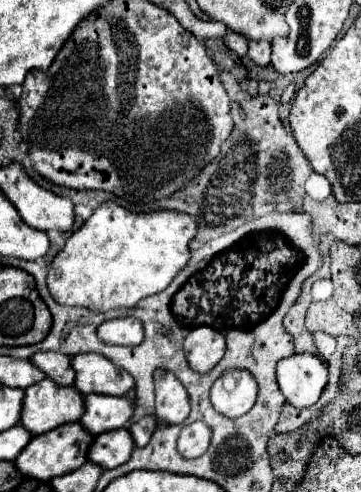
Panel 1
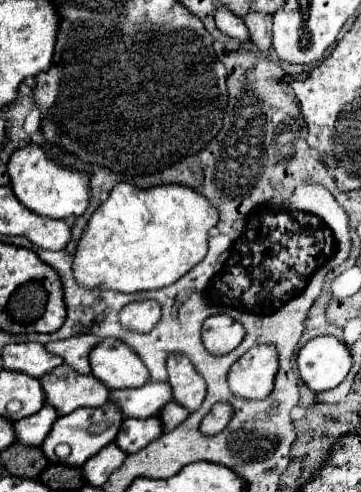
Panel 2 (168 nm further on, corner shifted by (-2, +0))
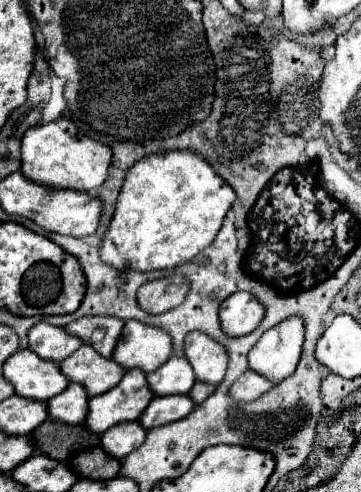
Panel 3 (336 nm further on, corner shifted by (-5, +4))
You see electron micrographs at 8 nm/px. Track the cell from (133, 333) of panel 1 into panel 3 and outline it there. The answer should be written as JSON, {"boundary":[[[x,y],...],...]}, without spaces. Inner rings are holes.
{"boundary":[[[181,273],[147,281],[137,291],[137,301],[147,313],[165,313],[181,305],[187,297],[189,281]]]}

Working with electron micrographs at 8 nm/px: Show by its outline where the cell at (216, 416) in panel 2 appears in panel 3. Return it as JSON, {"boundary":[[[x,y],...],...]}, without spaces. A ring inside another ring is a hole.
{"boundary":[[[247,369],[247,371],[235,381],[235,385],[231,387],[231,397],[235,397],[237,401],[255,401],[257,397],[261,397],[261,395],[263,395],[265,391],[269,391],[271,387],[273,387],[273,383],[271,383],[267,377],[255,373],[255,371],[251,371],[251,369]]]}

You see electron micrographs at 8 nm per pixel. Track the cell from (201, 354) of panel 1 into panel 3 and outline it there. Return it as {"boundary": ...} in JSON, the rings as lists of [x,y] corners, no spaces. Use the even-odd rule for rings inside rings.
{"boundary":[[[233,293],[221,303],[221,327],[227,335],[239,337],[251,333],[265,317],[263,303],[251,293]]]}

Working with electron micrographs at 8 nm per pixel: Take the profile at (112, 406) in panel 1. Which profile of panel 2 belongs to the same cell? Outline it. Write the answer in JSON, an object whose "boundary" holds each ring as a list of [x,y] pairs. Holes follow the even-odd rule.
{"boundary":[[[146,383],[140,389],[120,389],[120,391],[110,391],[108,401],[122,409],[124,417],[154,417],[170,399],[172,399],[172,389],[170,385],[164,383]]]}

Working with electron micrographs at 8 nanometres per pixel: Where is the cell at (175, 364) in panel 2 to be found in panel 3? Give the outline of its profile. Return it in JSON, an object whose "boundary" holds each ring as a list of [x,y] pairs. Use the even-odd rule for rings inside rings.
{"boundary":[[[189,333],[185,337],[185,357],[191,361],[197,381],[219,385],[227,371],[227,349],[207,333]]]}

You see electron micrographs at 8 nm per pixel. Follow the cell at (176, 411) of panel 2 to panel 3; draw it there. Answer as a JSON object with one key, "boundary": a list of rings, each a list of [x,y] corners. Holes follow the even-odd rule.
{"boundary":[[[195,383],[193,385],[193,389],[189,391],[189,395],[191,395],[191,399],[195,401],[195,403],[201,403],[201,401],[205,401],[213,391],[217,389],[217,385],[203,385],[203,383]]]}

